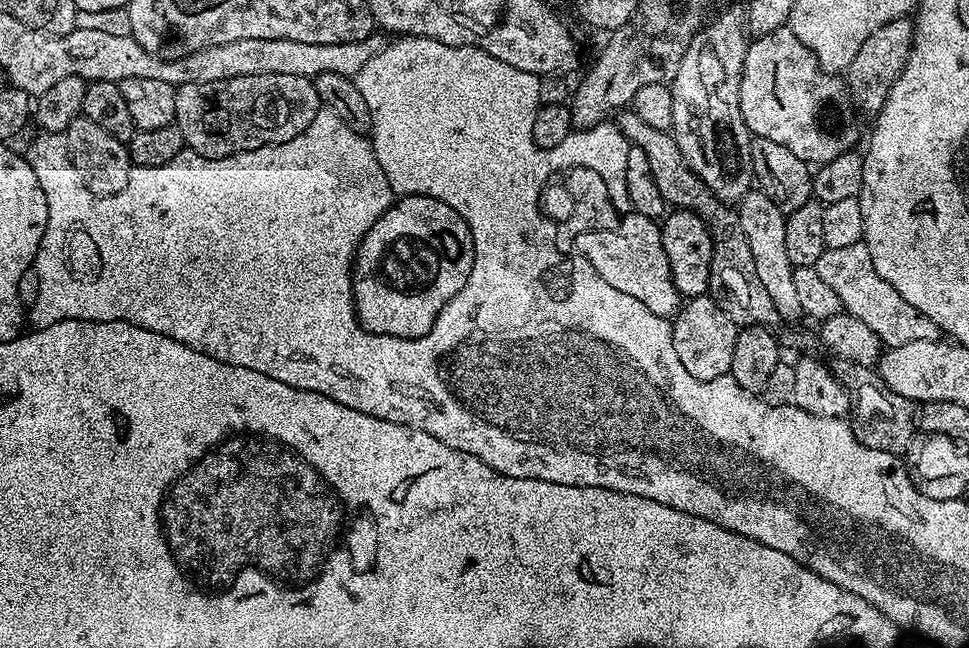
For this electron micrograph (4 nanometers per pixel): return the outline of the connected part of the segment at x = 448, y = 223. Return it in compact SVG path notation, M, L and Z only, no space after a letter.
M429 196L399 197L386 210L386 214L382 214L382 218L378 218L378 222L374 222L374 226L370 226L366 238L362 238L362 242L358 246L356 259L352 261L352 297L356 303L356 316L360 320L360 327L374 334L386 334L394 338L406 338L407 340L422 338L434 326L438 314L442 314L444 307L456 297L458 290L462 290L462 286L466 286L466 278L470 278L470 270L474 266L475 257L472 231L468 228L464 217L458 215L450 206L446 206L446 202Z

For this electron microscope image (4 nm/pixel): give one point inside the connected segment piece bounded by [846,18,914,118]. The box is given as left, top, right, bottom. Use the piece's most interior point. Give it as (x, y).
(880, 61)

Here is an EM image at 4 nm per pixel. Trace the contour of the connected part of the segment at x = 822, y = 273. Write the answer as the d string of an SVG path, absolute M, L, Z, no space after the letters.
M861 242L854 246L838 246L837 248L825 248L822 258L818 258L815 264L818 278L830 286L838 294L843 311L849 312L854 318L862 318L874 334L878 334L881 345L885 349L906 346L906 342L926 342L927 340L941 339L940 327L926 318L886 278L876 273L872 265L872 255L867 244Z

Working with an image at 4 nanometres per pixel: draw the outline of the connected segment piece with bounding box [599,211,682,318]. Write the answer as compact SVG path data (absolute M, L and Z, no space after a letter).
M629 211L624 223L624 240L616 241L616 244L624 244L624 272L602 272L599 277L614 290L642 302L654 314L673 317L682 306L682 297L673 284L669 258L662 244L660 224L651 216Z

